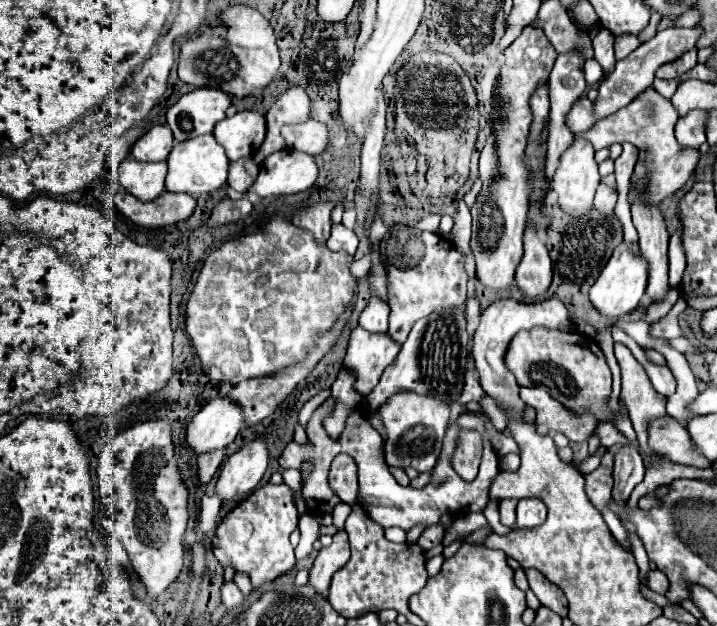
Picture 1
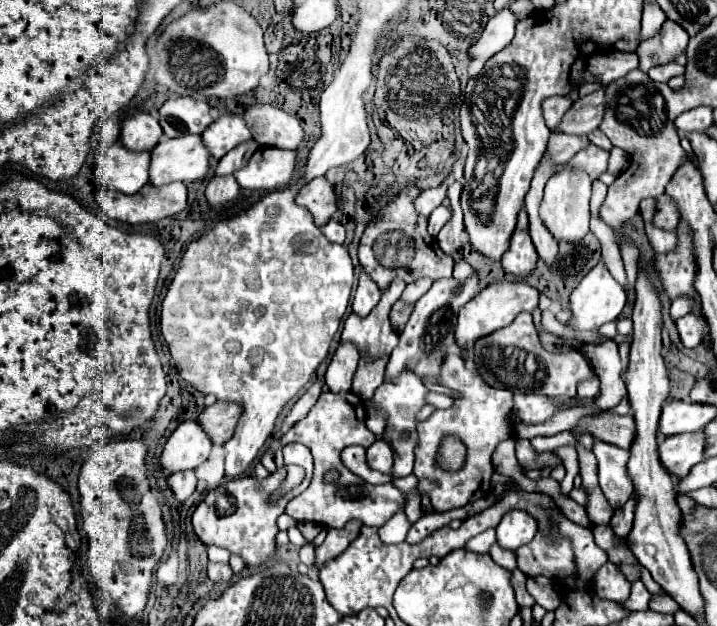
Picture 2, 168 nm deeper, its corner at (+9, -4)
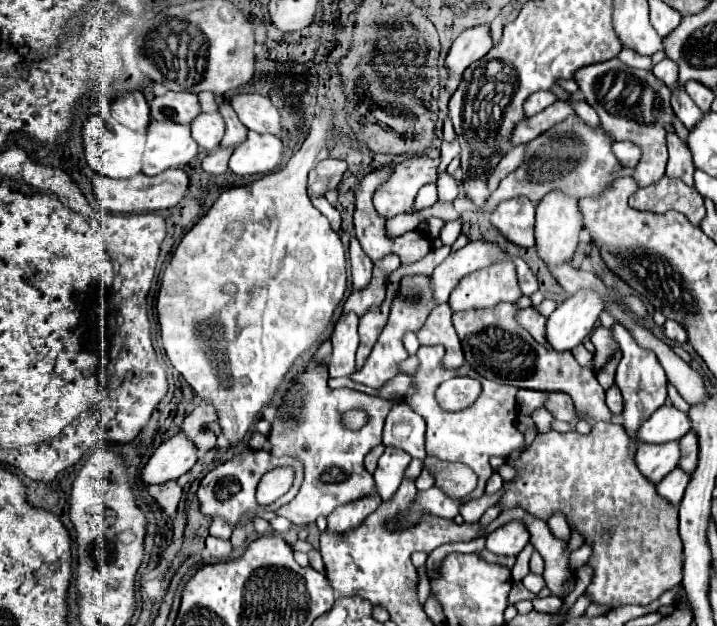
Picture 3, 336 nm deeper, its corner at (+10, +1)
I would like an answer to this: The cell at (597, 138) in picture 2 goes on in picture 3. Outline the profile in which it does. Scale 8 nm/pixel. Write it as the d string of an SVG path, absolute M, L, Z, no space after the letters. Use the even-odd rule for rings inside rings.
M578 101L578 105L574 105L574 111L576 111L576 115L590 127L598 127L600 125L600 121L598 121L598 115L596 115L596 111L586 103L586 101Z

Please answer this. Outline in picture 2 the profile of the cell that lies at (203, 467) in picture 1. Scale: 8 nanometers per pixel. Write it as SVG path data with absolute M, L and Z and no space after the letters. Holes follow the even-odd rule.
M185 470L185 472L177 472L177 474L169 476L167 478L167 486L171 488L171 492L175 494L175 498L179 502L185 502L195 492L195 486L197 486L195 472L193 470Z

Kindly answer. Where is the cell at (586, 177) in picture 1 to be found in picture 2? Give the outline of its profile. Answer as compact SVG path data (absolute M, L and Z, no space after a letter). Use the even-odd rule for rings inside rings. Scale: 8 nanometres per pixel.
M565 168L563 172L549 178L539 214L543 218L543 224L547 224L547 230L553 234L553 238L557 238L559 242L579 242L587 236L589 196L591 196L591 178L577 168Z

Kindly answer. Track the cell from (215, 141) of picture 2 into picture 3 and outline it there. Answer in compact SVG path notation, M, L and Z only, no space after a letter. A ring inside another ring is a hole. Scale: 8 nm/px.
M218 111L200 113L200 117L194 119L194 123L192 123L192 137L206 151L218 149L224 133L226 133L226 123Z

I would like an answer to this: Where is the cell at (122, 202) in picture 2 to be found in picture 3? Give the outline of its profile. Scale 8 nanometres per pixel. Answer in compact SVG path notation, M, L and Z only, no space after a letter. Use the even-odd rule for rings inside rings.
M168 169L158 177L146 177L140 173L138 177L130 177L126 181L102 177L100 173L94 177L94 195L99 207L110 213L148 213L164 211L178 205L188 189L188 175L182 169Z

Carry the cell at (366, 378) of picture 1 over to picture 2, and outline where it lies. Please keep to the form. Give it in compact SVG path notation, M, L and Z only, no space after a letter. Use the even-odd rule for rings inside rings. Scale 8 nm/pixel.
M395 278L395 282L391 282L391 288L387 288L381 294L379 306L375 306L375 310L371 310L367 318L349 314L349 318L343 324L341 340L351 340L353 344L359 346L361 352L369 354L371 358L383 352L391 354L391 350L399 342L399 336L395 334L395 330L391 330L389 310L399 300L403 288L405 288L405 282L401 278Z

